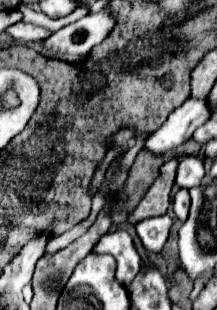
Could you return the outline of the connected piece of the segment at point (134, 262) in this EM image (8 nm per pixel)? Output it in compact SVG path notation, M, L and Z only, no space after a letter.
M114 230L114 232L104 234L96 242L92 252L112 254L116 258L116 262L118 262L116 280L120 280L120 284L124 284L124 286L128 286L134 280L136 272L140 270L140 256L138 256L134 242L126 230Z

